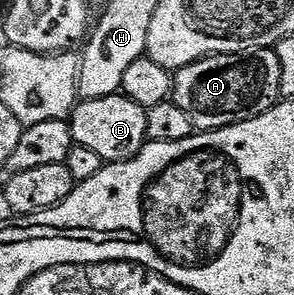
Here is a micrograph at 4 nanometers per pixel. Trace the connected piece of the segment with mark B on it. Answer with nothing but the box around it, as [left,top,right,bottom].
[69,92,149,163]

